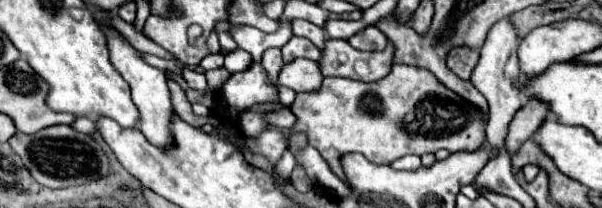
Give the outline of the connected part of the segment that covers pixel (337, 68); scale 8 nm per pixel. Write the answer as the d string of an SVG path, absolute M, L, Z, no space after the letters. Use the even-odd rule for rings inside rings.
M325 40L325 48L319 58L319 70L323 76L345 76L363 82L375 82L389 74L391 58L391 44L387 44L383 52L361 52L355 50L347 40Z

